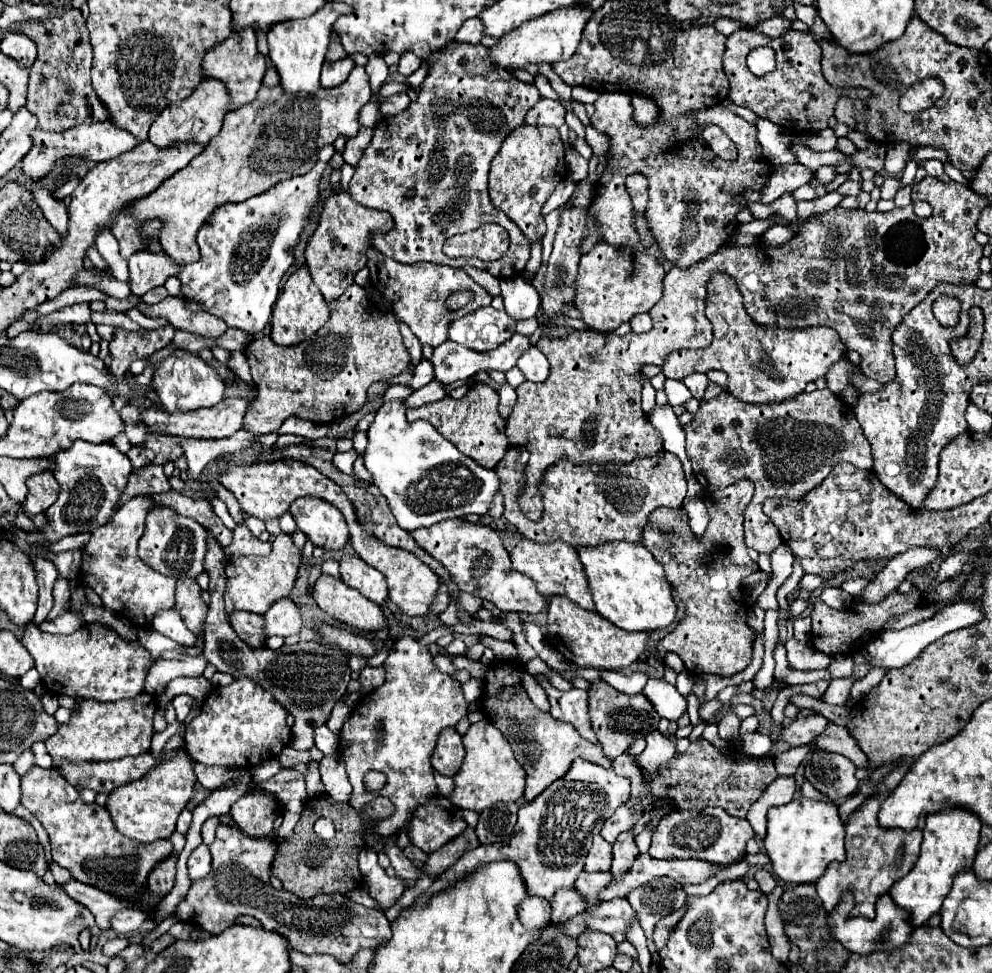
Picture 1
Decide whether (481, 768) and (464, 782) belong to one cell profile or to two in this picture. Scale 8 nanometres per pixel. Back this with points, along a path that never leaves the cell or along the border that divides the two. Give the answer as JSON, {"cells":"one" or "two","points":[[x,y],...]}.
{"cells":"one","points":[[472,773]]}

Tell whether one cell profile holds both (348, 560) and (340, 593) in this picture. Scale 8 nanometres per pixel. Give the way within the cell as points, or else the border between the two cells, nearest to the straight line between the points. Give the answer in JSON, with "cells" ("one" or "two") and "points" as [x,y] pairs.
{"cells":"two","points":[[340,579],[345,585],[351,586],[351,589],[357,590],[369,601],[382,606]]}

